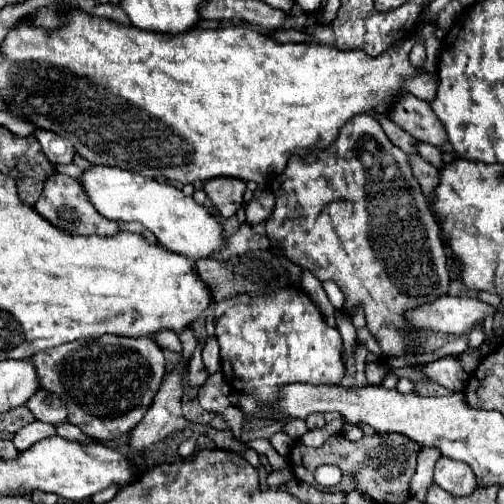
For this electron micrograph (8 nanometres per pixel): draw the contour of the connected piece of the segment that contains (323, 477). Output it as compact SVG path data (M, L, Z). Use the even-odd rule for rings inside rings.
M322 465L318 471L316 471L316 481L322 485L322 487L332 487L336 483L340 483L342 479L342 471L338 467L332 467L332 465Z

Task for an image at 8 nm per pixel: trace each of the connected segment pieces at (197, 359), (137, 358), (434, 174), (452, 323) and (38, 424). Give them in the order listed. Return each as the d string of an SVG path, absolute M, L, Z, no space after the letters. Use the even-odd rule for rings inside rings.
M196 341L197 347L193 353L190 363L188 363L188 383L192 387L200 387L206 383L206 379L210 377L210 373L202 367L202 349L199 342Z
M152 337L78 339L36 353L32 363L38 371L40 389L56 393L68 407L68 423L98 441L130 433L142 421L166 373L164 353Z
M408 155L408 161L410 161L412 173L418 179L424 195L430 199L430 193L434 191L434 187L438 183L438 169L432 167L430 163L426 163L420 155Z
M444 295L440 299L436 299L434 303L430 303L428 307L418 307L416 311L408 311L408 323L412 323L414 327L426 327L432 331L444 331L444 333L466 333L468 329L480 325L486 317L494 315L496 307L482 303L478 299L470 299L470 297L452 297L452 295Z
M32 421L28 423L26 427L22 427L16 435L14 435L14 445L18 451L22 451L24 447L32 445L32 443L38 443L40 439L44 437L52 437L56 431L54 431L54 425L50 423L42 423L42 421Z

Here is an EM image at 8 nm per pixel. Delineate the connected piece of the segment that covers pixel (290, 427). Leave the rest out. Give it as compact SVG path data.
M292 419L292 421L284 427L284 433L288 433L292 439L302 437L306 431L308 431L308 427L306 427L306 423L300 421L300 419Z

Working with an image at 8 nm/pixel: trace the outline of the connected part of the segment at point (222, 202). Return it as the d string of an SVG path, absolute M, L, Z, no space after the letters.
M216 177L204 181L204 193L214 203L224 219L232 217L242 207L242 197L246 191L246 183L242 179L232 177Z

